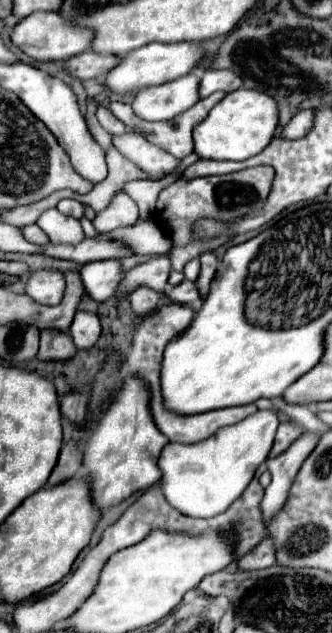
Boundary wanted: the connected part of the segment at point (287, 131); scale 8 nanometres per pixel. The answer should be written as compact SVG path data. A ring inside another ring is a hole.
M300 110L284 128L280 138L294 140L294 136L304 136L312 128L312 110Z

